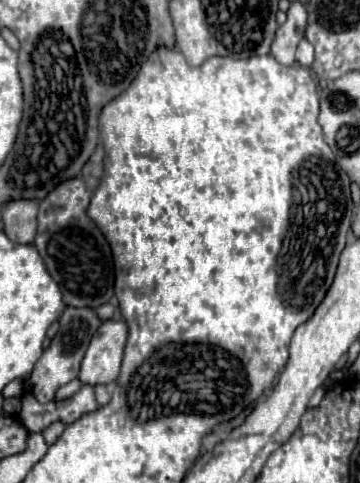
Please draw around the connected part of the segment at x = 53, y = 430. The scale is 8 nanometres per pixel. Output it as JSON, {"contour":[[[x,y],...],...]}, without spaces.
{"contour":[[[61,422],[51,424],[49,428],[45,428],[45,430],[43,430],[43,438],[45,438],[45,442],[47,442],[47,444],[53,444],[53,442],[61,436],[61,432],[63,432],[63,430],[65,430],[65,426],[63,426]]]}

